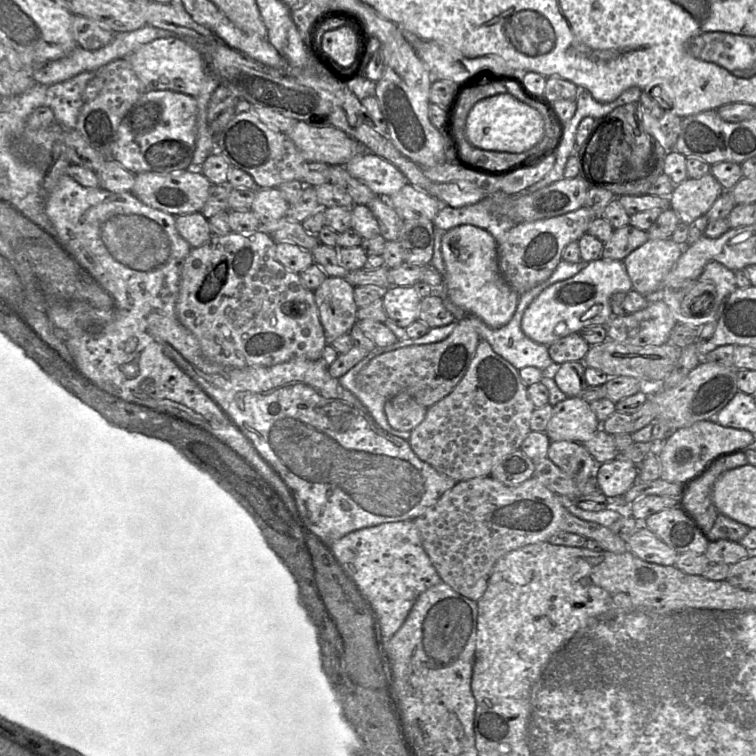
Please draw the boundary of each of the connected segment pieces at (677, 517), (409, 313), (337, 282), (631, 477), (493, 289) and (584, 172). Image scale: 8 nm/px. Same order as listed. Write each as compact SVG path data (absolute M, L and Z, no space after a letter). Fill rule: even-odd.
M667 509L641 522L677 554L705 554L709 543L676 509Z
M390 286L381 299L388 318L397 326L407 328L419 319L421 298L413 286Z
M327 276L314 291L327 343L349 334L357 322L358 306L353 296L354 287L345 278Z
M620 457L598 465L596 470L600 492L610 500L621 499L638 481L638 474L637 465Z
M460 225L444 233L441 251L449 299L493 329L507 325L515 314L520 295L506 282L500 271L495 238L482 228Z
M639 103L615 108L605 117L595 119L595 130L578 148L579 175L589 186L603 188L615 197L646 195L657 177L664 174L664 161L669 150L647 131Z

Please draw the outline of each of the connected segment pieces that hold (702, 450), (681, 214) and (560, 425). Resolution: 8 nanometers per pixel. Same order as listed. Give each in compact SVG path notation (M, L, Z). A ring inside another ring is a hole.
M711 420L699 421L689 427L677 429L665 440L658 454L661 463L661 479L682 484L719 455L733 449L748 447L754 441L755 436L747 430L723 427Z
M711 173L700 178L688 178L675 186L669 196L669 206L678 215L680 222L690 224L706 215L724 192L727 191Z
M568 397L552 408L551 419L546 428L550 441L584 443L601 428L589 403L580 397Z

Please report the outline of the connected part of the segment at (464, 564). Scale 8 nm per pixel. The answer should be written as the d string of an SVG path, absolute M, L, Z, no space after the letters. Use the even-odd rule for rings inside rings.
M488 475L488 476L476 477L469 480L457 482L451 489L446 491L434 505L429 507L422 516L416 518L415 520L403 520L403 521L414 521L416 527L420 532L423 548L428 554L429 558L431 559L432 564L437 570L442 581L448 584L453 590L460 593L461 595L475 602L478 602L486 591L486 588L488 586L488 580L490 578L490 574L492 572L495 563L503 555L511 551L517 550L519 548L522 548L526 545L546 542L552 535L556 533L570 532L570 533L583 535L586 539L593 539L597 541L602 546L604 551L609 551L616 554L622 554L625 553L626 551L629 551L626 541L624 541L619 536L617 536L609 527L603 526L595 522L586 521L574 516L572 513L569 512L567 508L565 508L562 505L559 497L560 497L559 495L557 495L556 493L549 490L546 486L544 486L535 476L524 481L523 483L517 486L506 486L503 483L499 482L498 480L492 478L490 475Z

